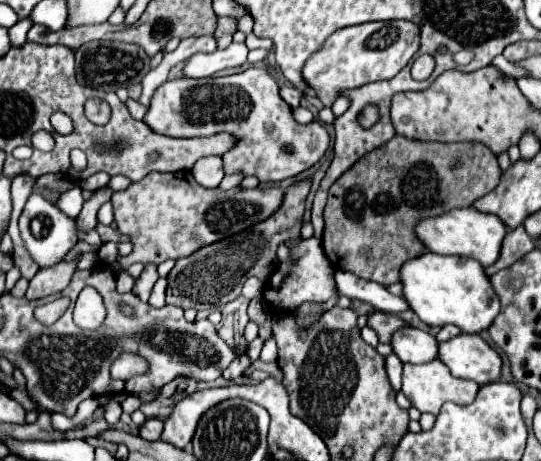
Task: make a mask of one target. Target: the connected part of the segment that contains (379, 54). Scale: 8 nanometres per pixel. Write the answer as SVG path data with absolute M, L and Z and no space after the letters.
M408 20L366 22L346 26L330 34L324 40L324 46L320 46L320 50L316 50L312 58L308 58L302 76L306 84L316 92L320 102L330 108L344 90L354 90L368 82L394 78L418 52L418 46L420 46L420 28Z

